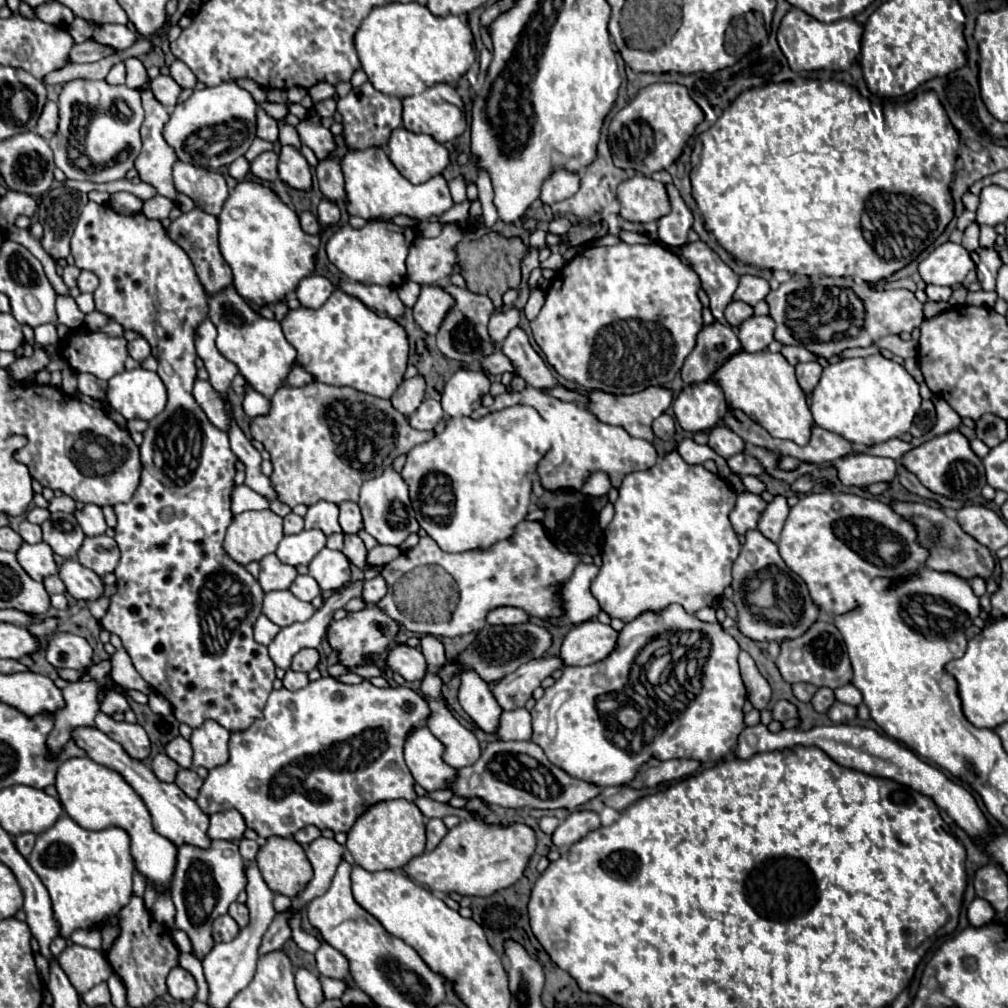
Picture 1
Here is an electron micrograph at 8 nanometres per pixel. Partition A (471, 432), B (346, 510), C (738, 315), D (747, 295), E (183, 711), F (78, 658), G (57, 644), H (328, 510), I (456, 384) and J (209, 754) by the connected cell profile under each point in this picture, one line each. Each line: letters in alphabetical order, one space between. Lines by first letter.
A
B
C
D
E
F G
H
I
J

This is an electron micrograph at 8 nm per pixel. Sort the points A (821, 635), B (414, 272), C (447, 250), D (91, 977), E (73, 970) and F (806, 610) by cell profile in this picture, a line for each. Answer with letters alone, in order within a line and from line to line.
A
B C
D E
F

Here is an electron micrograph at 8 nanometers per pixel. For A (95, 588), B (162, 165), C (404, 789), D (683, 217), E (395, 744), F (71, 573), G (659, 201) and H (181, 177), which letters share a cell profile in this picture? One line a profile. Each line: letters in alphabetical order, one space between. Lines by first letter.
A F
B
C E
D
G
H

